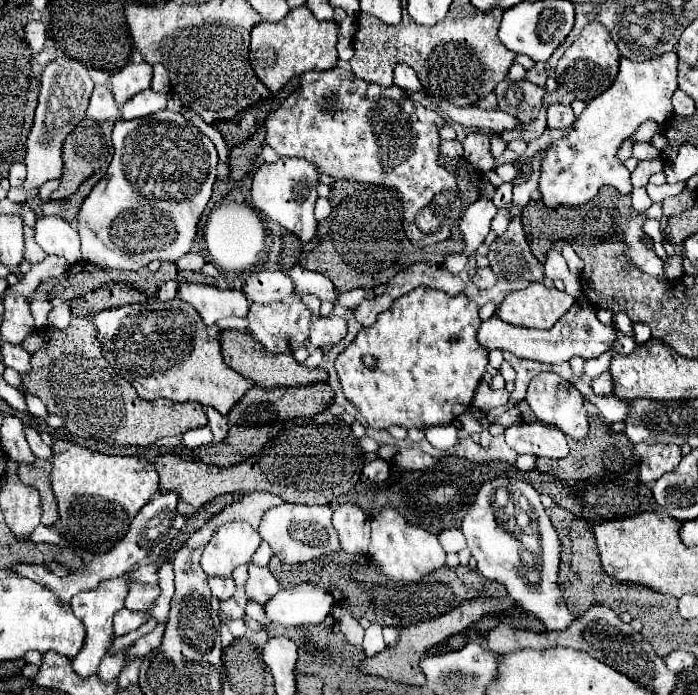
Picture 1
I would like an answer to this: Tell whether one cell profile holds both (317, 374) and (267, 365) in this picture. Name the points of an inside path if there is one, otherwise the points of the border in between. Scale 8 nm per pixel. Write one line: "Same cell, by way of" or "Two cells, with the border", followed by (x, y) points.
Same cell, by way of (292, 378)

